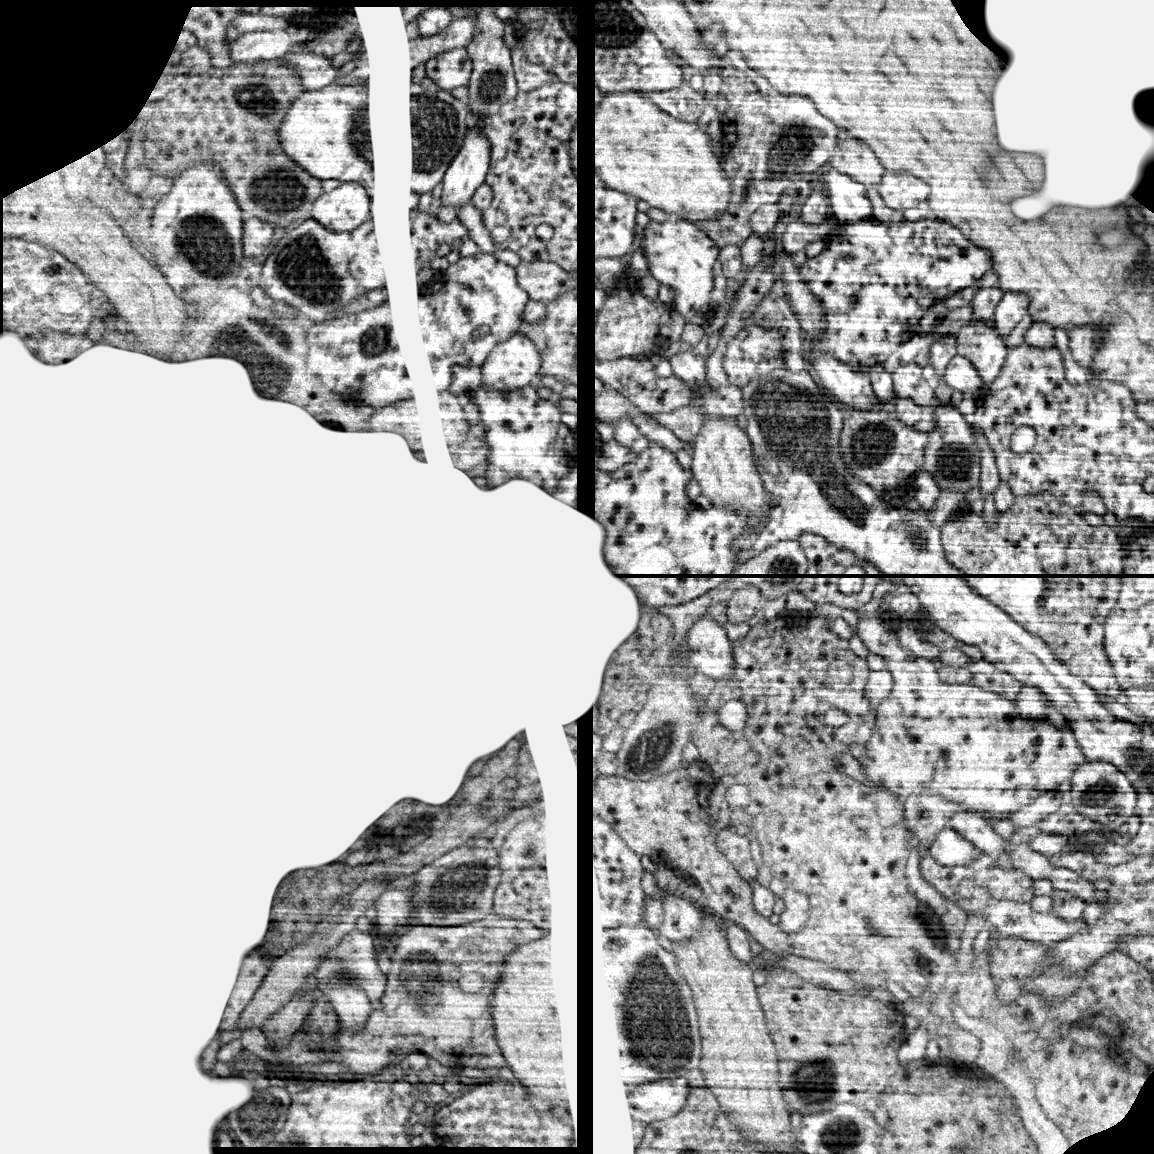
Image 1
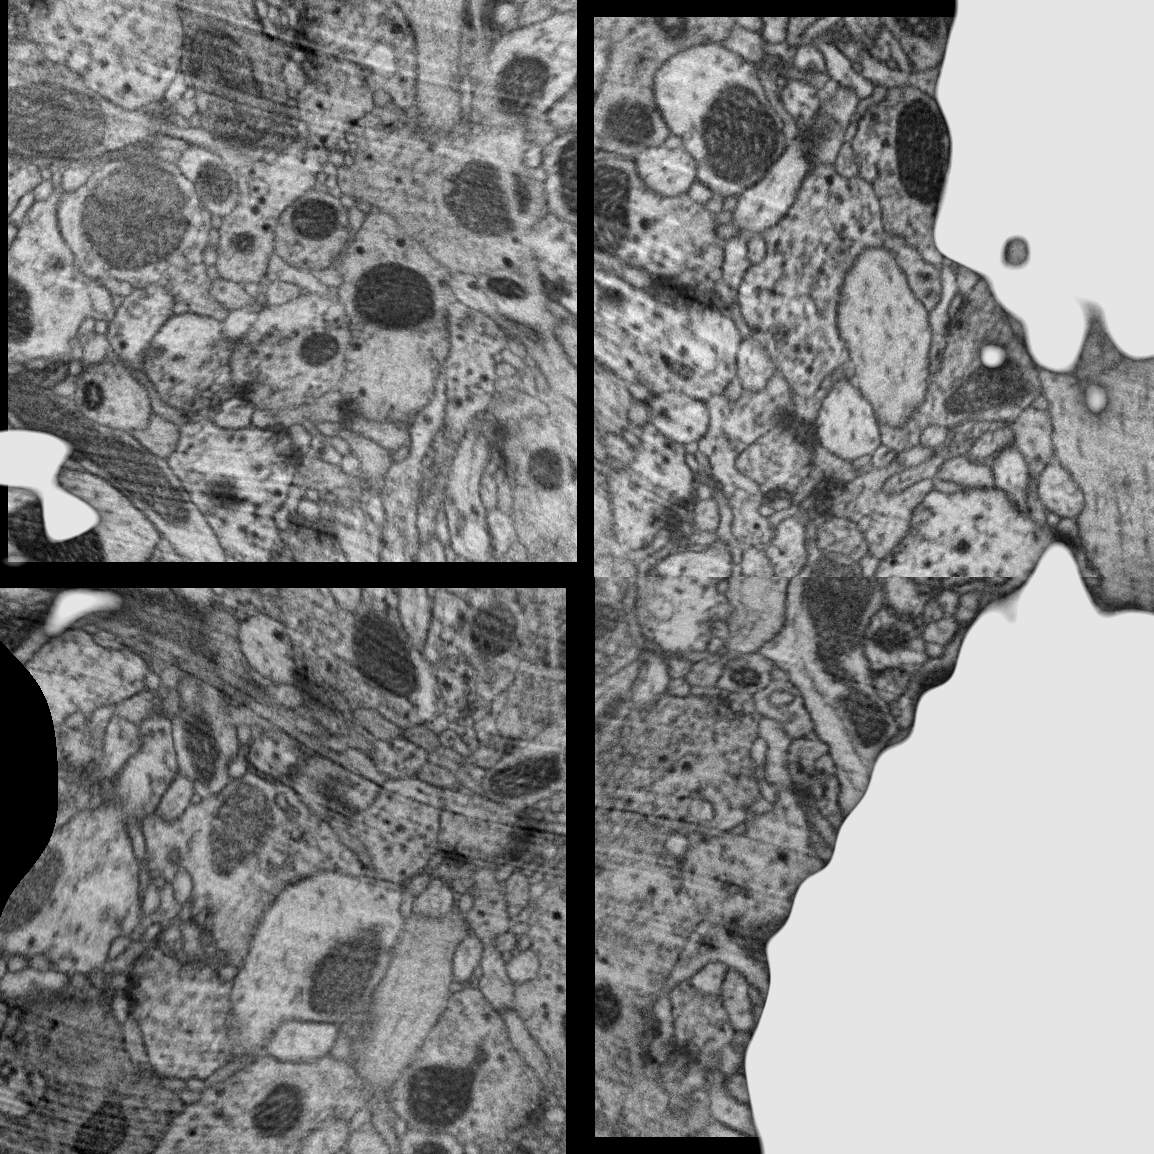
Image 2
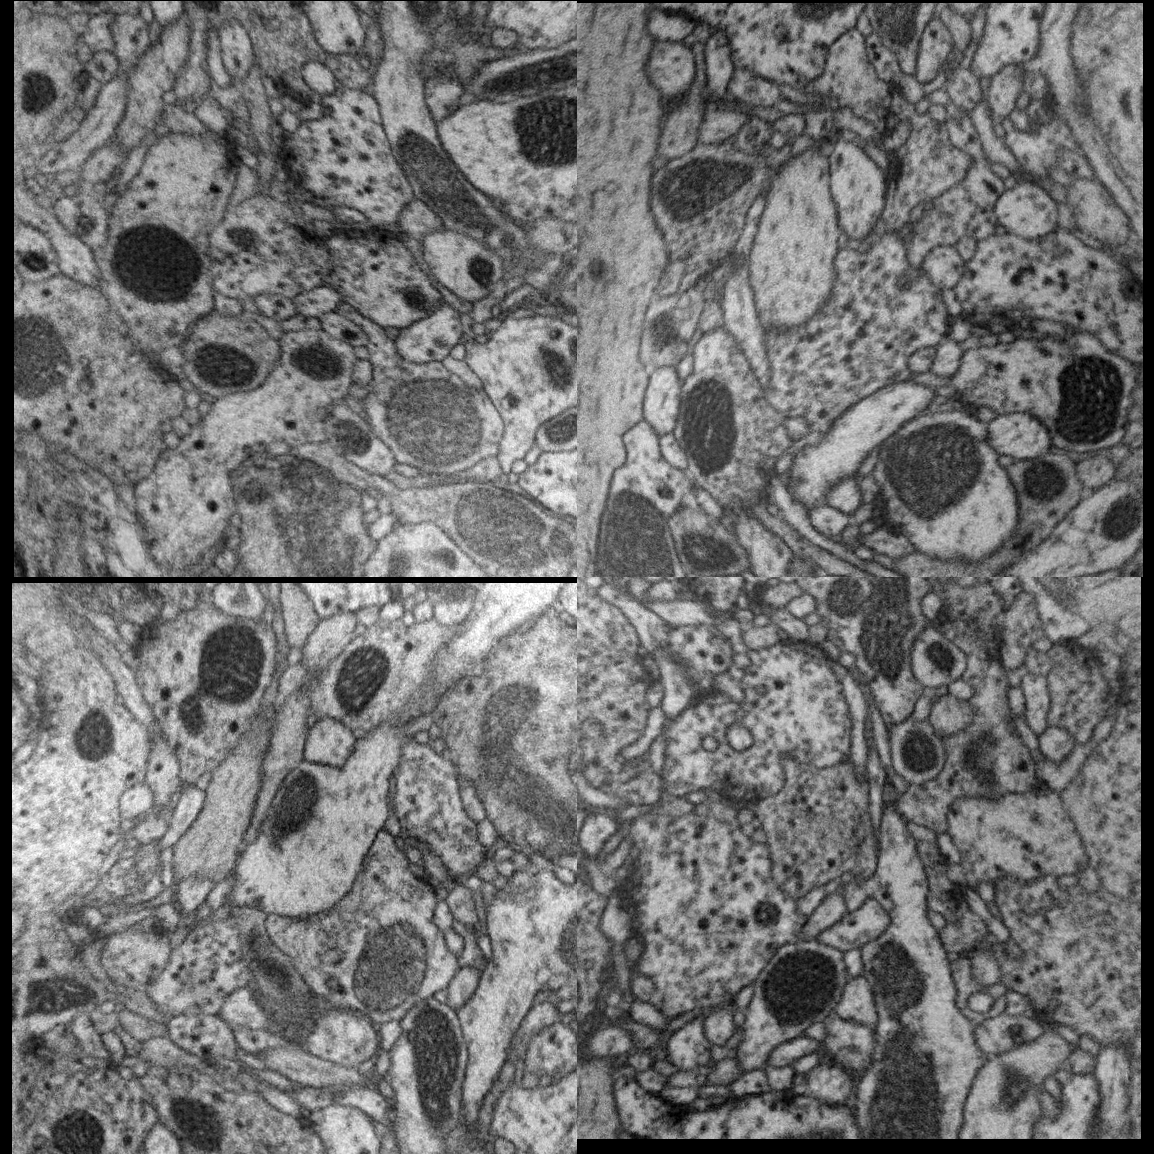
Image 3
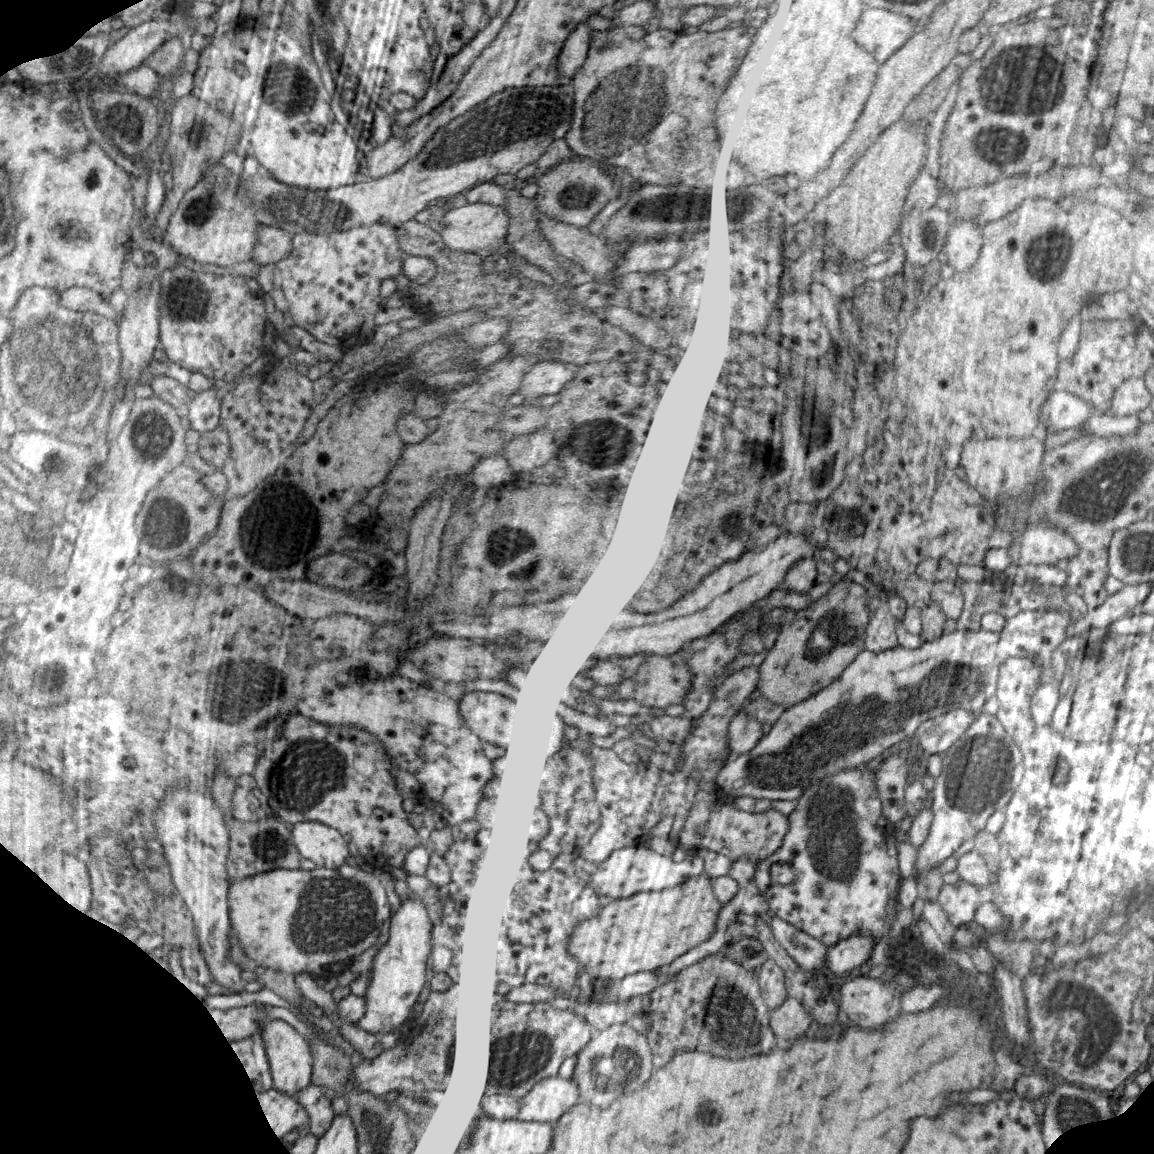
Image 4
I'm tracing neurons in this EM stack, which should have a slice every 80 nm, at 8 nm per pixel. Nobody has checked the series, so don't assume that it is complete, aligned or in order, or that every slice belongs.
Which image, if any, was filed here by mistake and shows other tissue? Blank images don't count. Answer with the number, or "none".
none

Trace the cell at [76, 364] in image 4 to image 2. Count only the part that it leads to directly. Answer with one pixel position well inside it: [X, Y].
[138, 219]

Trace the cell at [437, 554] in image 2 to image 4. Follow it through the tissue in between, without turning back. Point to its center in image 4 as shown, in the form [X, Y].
[544, 378]

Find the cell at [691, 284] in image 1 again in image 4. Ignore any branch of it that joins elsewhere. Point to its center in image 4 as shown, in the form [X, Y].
[634, 869]

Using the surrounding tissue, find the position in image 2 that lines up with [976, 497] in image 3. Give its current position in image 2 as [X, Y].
[690, 102]

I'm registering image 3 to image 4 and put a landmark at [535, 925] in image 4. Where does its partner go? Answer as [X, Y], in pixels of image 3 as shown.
[836, 329]

